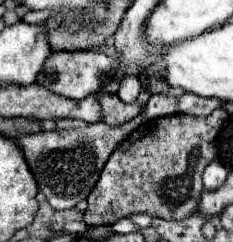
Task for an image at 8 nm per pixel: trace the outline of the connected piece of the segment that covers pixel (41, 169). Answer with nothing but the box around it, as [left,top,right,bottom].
[19,95,177,209]

